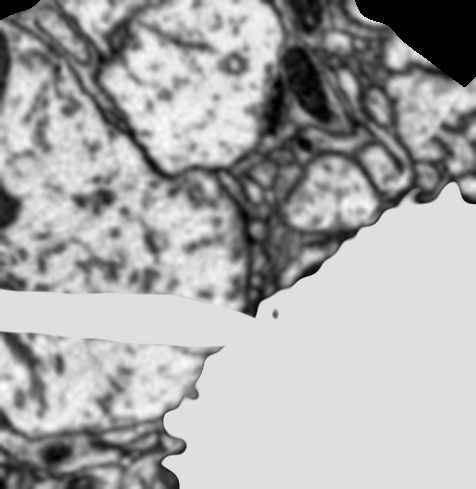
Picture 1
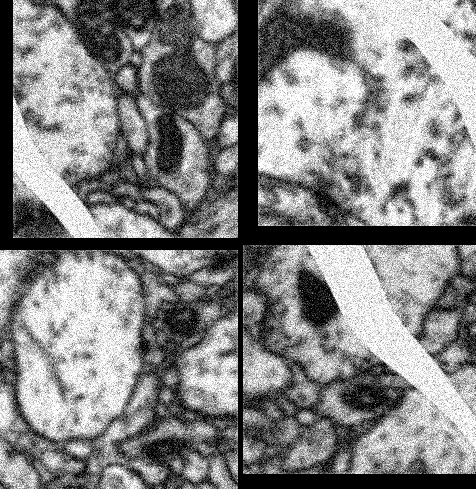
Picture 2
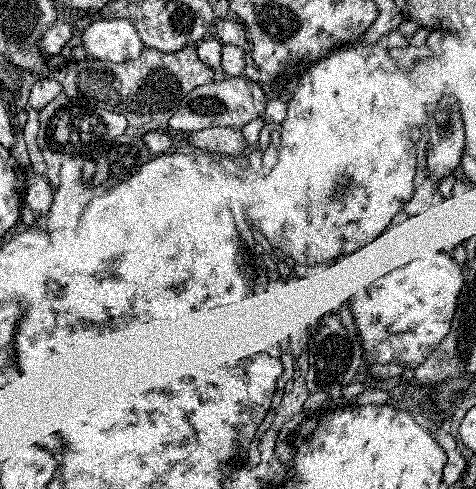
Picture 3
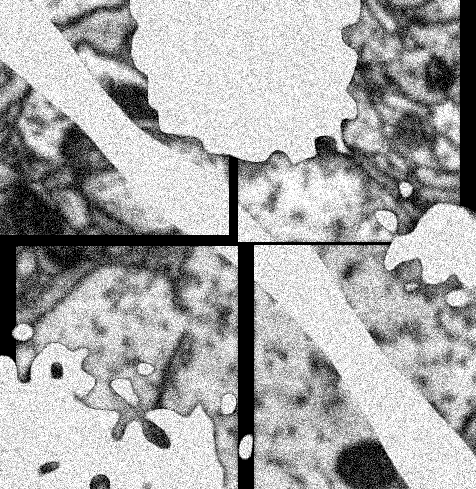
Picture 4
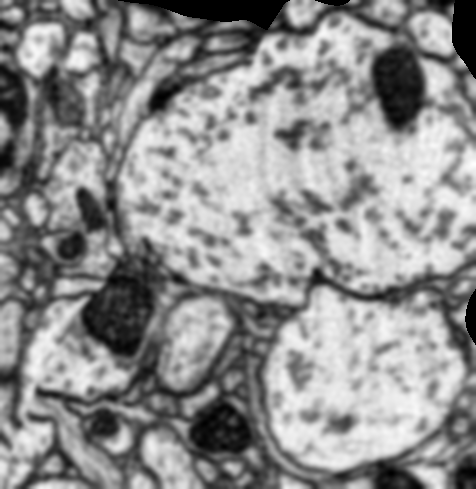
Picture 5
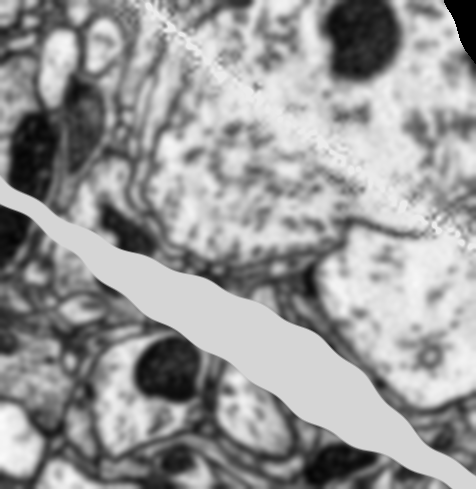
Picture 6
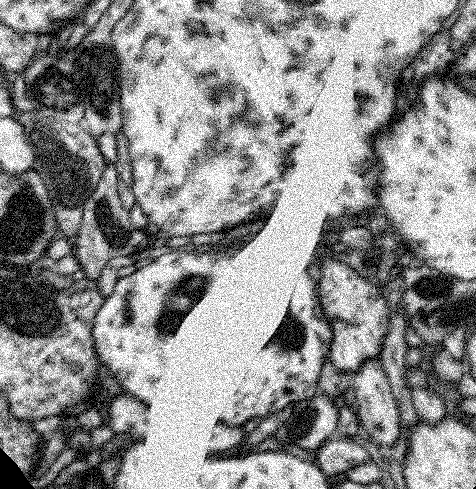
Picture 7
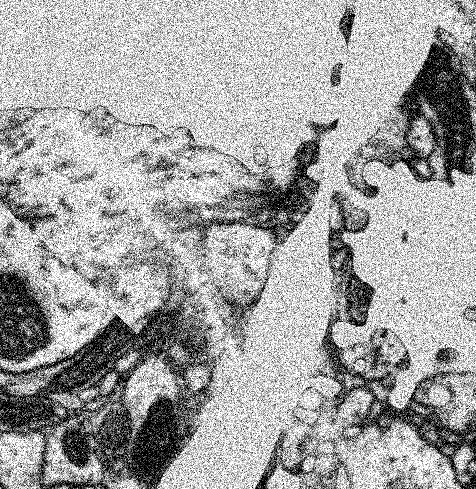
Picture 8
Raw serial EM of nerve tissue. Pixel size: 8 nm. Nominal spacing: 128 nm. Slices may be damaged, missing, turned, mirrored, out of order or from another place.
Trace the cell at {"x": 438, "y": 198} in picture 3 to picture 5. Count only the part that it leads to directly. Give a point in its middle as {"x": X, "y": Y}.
{"x": 164, "y": 403}

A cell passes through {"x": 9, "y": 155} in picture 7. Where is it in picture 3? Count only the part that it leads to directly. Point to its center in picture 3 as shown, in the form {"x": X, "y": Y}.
{"x": 110, "y": 42}

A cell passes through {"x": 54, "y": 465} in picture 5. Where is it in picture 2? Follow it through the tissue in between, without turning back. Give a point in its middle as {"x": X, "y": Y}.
{"x": 315, "y": 446}

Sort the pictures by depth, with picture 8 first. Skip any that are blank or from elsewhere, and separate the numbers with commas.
8, 4, 5, 6, 1, 7, 2, 3

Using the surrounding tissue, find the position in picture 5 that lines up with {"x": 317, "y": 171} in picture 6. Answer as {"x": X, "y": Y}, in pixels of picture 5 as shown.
{"x": 286, "y": 223}

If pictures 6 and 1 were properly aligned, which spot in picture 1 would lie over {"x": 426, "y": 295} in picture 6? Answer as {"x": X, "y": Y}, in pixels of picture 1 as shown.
{"x": 187, "y": 102}

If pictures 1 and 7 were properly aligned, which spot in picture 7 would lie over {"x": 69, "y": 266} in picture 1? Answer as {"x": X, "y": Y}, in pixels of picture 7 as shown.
{"x": 230, "y": 51}

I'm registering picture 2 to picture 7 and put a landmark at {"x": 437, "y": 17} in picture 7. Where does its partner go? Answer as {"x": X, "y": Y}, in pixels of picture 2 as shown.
{"x": 270, "y": 169}

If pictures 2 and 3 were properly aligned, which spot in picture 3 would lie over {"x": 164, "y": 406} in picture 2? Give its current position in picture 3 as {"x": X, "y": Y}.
{"x": 420, "y": 362}

